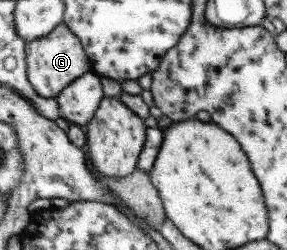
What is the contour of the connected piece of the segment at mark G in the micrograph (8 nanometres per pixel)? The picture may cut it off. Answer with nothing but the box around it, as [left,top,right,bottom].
[26,22,93,99]

